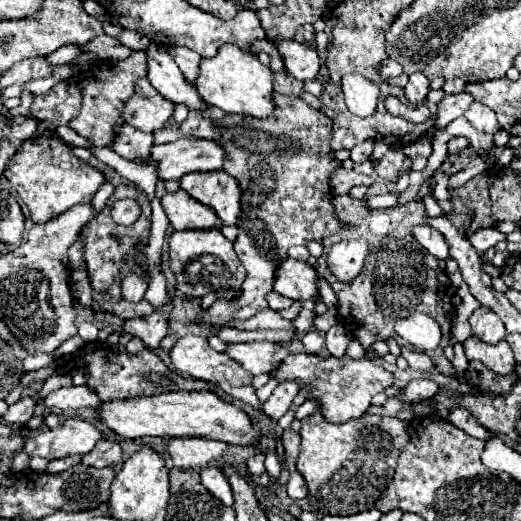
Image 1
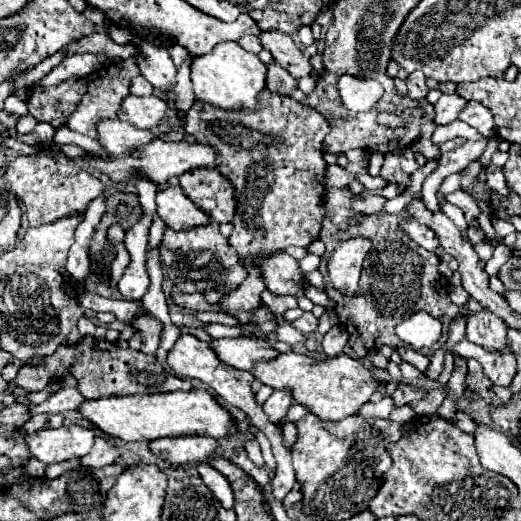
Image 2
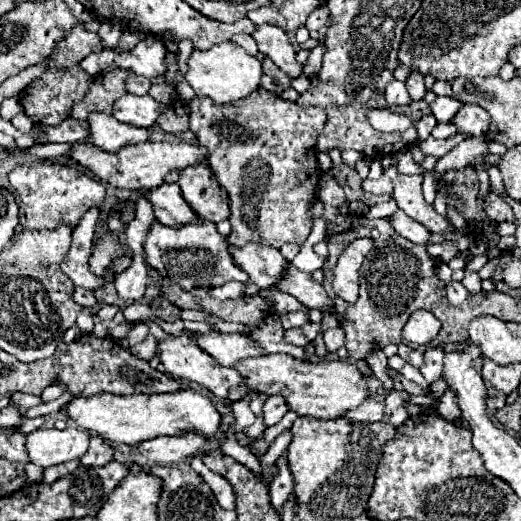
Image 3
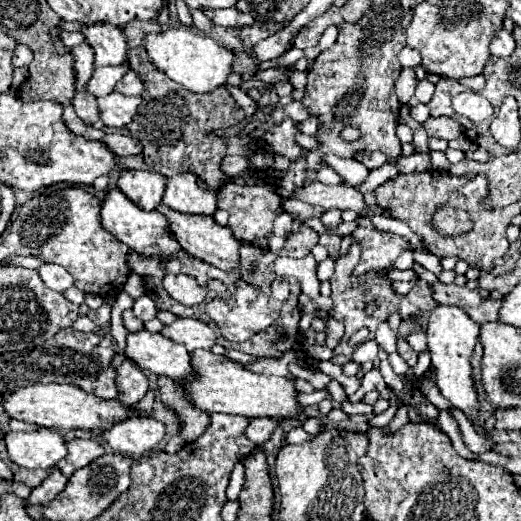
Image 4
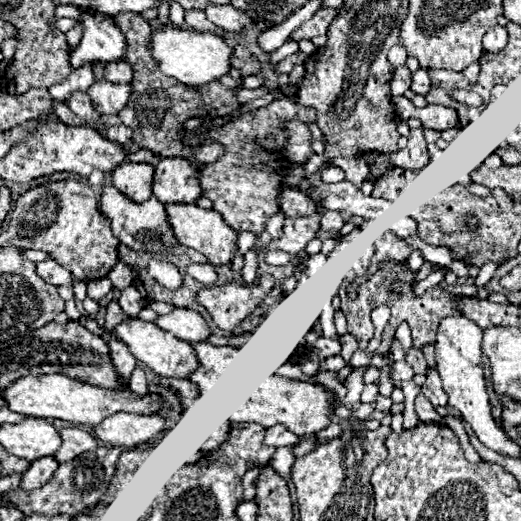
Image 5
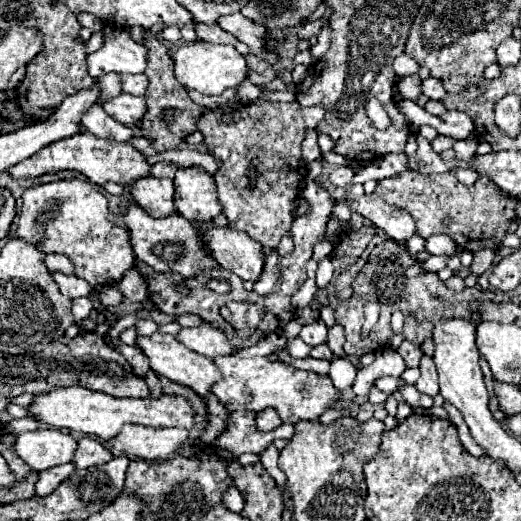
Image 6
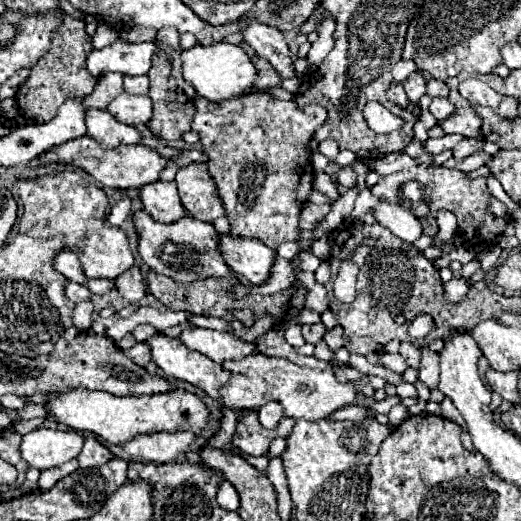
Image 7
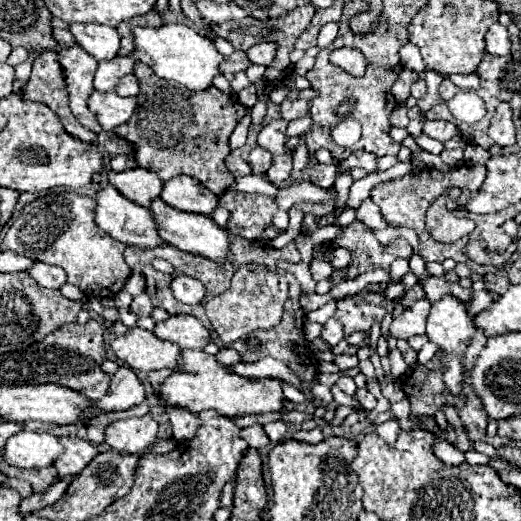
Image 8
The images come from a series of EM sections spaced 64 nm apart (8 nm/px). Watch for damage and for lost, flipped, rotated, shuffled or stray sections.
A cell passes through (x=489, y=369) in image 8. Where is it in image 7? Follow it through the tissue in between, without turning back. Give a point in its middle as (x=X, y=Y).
(x=507, y=349)

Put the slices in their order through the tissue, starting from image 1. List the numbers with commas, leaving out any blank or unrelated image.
1, 2, 3, 7, 6, 5, 4, 8

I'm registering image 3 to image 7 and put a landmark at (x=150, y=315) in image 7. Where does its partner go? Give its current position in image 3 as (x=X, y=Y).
(x=150, y=315)

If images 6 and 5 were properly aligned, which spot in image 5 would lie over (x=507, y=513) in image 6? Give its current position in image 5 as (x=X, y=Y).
(x=511, y=516)

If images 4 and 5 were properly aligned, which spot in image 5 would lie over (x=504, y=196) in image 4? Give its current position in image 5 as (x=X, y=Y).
(x=516, y=206)

